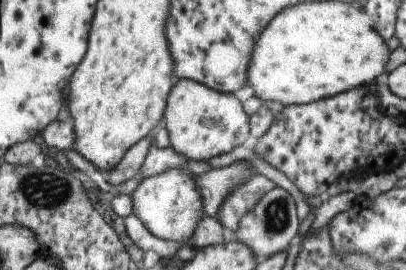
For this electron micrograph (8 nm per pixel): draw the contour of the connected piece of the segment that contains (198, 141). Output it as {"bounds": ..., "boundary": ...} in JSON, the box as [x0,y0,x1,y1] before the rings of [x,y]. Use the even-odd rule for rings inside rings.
{"bounds":[164,78,251,160],"boundary":[[[178,78],[170,94],[164,123],[170,132],[172,147],[188,160],[209,160],[245,144],[251,134],[249,115],[232,93],[224,93],[193,79]]]}

